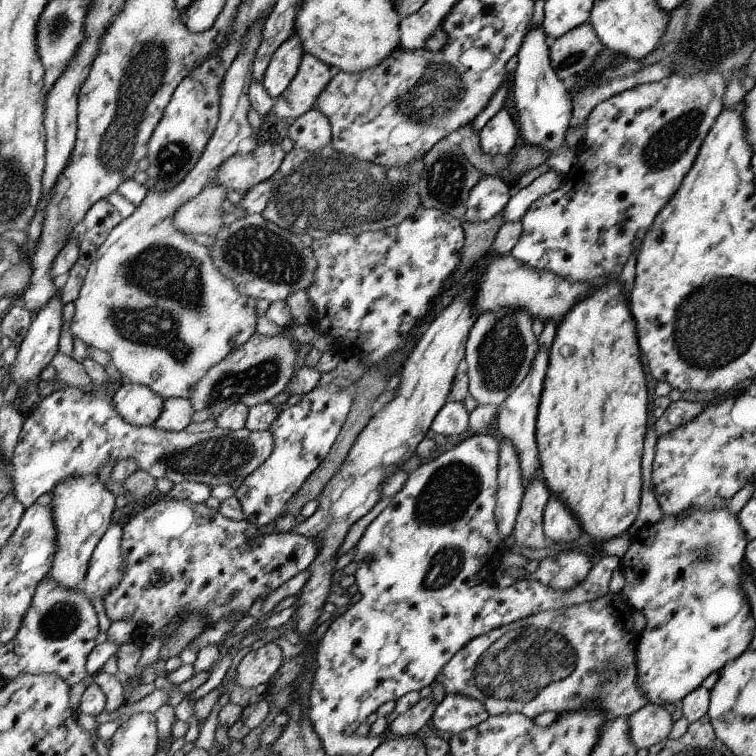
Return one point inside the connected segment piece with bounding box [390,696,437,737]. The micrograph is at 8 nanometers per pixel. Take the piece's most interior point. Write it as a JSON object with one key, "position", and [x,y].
{"position":[408,724]}

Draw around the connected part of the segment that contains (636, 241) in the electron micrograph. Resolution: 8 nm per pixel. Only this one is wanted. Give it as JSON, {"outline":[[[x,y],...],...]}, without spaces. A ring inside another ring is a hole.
{"outline":[[[716,72],[706,74],[697,74],[692,77],[684,75],[668,75],[666,78],[655,83],[644,83],[634,88],[625,90],[623,93],[614,95],[607,101],[602,101],[597,104],[590,115],[587,116],[587,129],[585,137],[575,149],[577,160],[569,172],[566,174],[566,179],[560,188],[554,190],[550,194],[535,200],[526,214],[521,218],[520,225],[523,227],[523,232],[519,237],[518,243],[515,245],[510,254],[519,261],[530,265],[532,268],[560,275],[561,277],[570,279],[571,281],[588,281],[595,282],[603,280],[604,276],[619,274],[622,272],[624,265],[628,262],[631,254],[638,250],[640,243],[648,229],[652,226],[654,219],[658,213],[666,206],[666,203],[674,196],[674,193],[679,189],[681,182],[694,164],[698,156],[700,147],[704,142],[704,138],[710,132],[714,121],[723,111],[724,104],[722,96],[726,85],[723,75]]]}

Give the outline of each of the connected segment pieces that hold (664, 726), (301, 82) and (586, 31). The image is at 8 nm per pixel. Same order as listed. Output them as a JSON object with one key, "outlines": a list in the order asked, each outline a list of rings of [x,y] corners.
{"outlines":[[[[646,703],[627,718],[629,735],[637,749],[648,749],[652,744],[662,742],[673,724],[672,715],[663,706],[652,703]]],[[[304,54],[300,69],[288,89],[275,99],[272,111],[280,118],[294,120],[315,108],[318,95],[330,82],[334,71],[313,54]]],[[[586,22],[569,30],[560,38],[550,41],[549,55],[558,78],[567,83],[568,80],[572,80],[572,78],[578,77],[586,72],[592,66],[594,59],[597,59],[598,54],[603,51],[604,47],[598,35],[595,33],[594,27],[590,22]]]]}

